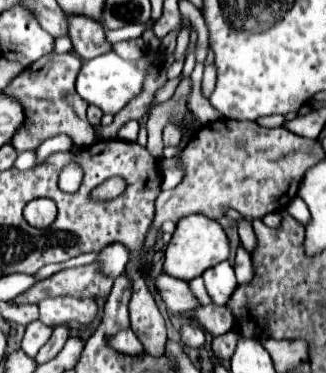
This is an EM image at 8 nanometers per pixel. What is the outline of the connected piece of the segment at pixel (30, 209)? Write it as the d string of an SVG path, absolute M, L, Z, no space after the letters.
M37 198L25 206L25 220L35 228L47 228L57 216L57 206L49 198Z

